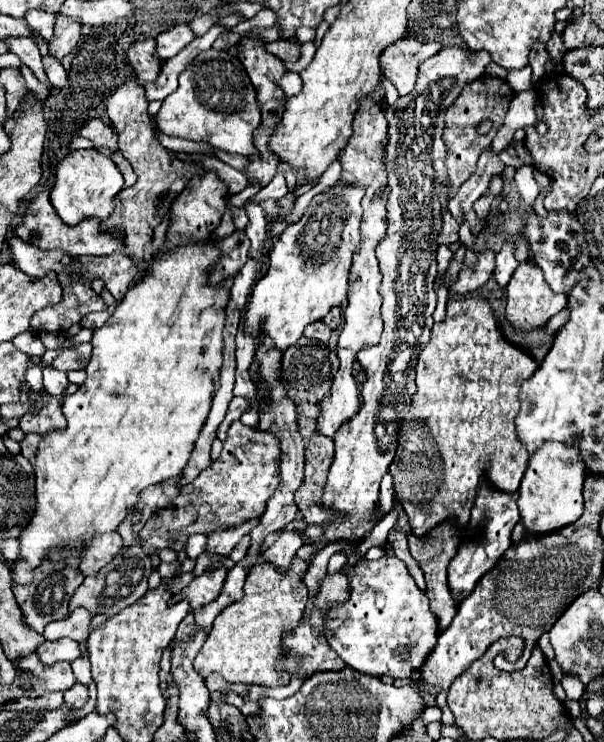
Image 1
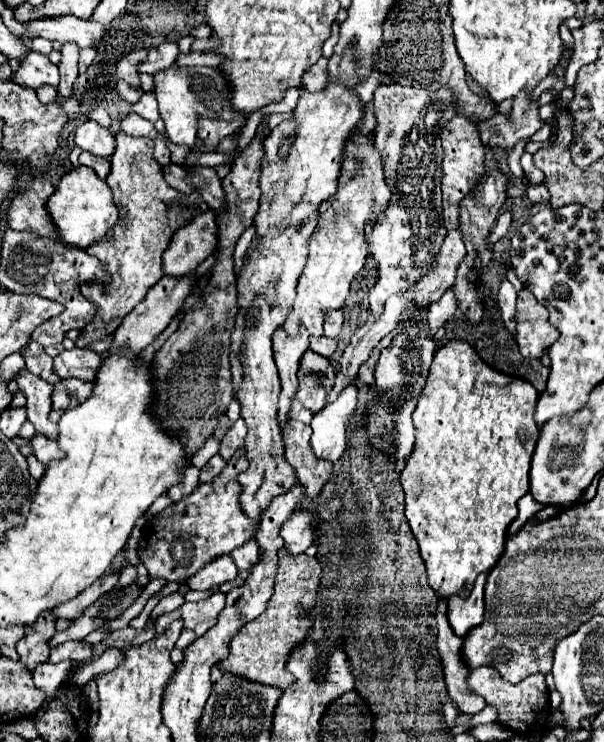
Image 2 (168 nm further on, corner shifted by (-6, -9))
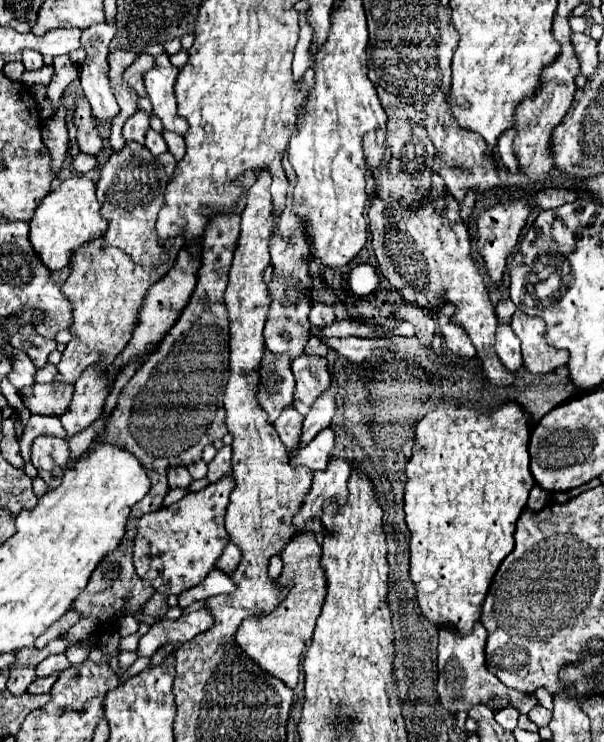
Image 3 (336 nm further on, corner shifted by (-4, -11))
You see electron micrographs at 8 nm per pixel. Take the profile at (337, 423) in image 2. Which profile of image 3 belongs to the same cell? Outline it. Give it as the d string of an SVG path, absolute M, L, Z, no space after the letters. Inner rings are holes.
M324 428L308 446L300 448L296 458L292 458L292 464L302 464L310 470L324 470L332 458L334 448L334 432L330 428Z

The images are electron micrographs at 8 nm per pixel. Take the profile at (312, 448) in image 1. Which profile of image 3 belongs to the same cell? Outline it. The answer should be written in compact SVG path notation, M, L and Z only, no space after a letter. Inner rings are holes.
M286 408L286 410L278 416L278 420L274 422L274 428L276 428L282 444L284 444L290 452L292 452L292 450L298 446L298 442L300 442L302 420L304 420L304 418L298 416L296 408Z

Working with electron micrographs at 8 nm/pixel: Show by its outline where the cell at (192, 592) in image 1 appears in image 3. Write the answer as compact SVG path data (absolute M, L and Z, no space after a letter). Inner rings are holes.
M190 612L182 614L178 620L158 620L142 638L138 644L138 656L150 658L158 648L166 644L184 644L192 640L194 636L206 632L214 620L210 620L210 612Z

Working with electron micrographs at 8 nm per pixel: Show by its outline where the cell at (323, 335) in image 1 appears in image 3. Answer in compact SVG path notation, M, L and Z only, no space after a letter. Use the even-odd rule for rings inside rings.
M310 336L308 344L304 346L304 354L318 354L318 356L326 356L328 354L328 346L324 342L320 342L318 338Z

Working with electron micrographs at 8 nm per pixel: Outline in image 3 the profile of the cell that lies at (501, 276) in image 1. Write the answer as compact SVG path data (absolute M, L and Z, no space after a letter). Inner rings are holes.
M500 324L496 330L496 356L502 360L502 366L516 374L522 368L522 354L520 354L520 340L514 336L512 328L508 324Z

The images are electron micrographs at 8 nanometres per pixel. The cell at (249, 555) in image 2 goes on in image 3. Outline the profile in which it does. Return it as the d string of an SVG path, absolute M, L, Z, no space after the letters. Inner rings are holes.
M230 542L230 544L224 548L222 556L218 558L216 568L218 568L218 570L222 570L222 572L226 572L226 574L230 574L230 572L234 572L234 568L238 566L238 560L240 560L238 546L234 546L234 544Z

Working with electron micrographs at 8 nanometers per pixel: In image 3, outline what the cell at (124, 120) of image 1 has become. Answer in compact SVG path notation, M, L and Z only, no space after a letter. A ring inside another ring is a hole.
M126 144L100 170L96 196L102 204L100 214L108 220L108 232L78 248L70 258L70 276L60 292L72 304L72 340L62 352L54 382L74 386L88 366L98 364L102 366L98 370L104 374L128 344L148 288L174 266L184 246L182 236L168 242L158 242L156 236L156 218L164 204L166 184L168 176L164 168L156 168L156 158L142 144Z

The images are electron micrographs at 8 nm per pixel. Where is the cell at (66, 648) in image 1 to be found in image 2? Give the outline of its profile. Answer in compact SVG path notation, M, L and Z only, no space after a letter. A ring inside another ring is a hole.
M68 660L58 662L58 664L44 662L44 664L36 666L36 670L32 672L34 684L40 690L46 692L46 702L58 694L58 690L62 688L62 684L68 680L70 670L72 670L72 662L68 662Z

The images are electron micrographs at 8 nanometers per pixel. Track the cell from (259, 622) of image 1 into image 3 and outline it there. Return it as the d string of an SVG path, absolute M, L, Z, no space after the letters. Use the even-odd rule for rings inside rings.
M302 532L298 538L290 540L282 552L282 562L282 580L294 580L294 588L290 588L286 600L270 616L264 616L262 620L244 620L236 632L236 640L256 664L262 664L266 672L294 688L300 674L300 662L312 640L316 618L326 596L326 576L320 564L320 546L314 532Z

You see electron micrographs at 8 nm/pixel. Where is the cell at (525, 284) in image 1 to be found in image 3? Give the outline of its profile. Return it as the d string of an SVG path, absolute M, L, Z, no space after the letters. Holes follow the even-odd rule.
M516 310L510 326L522 342L524 366L532 374L548 374L548 372L554 372L560 366L566 366L568 352L556 350L556 348L546 344L542 318L526 316L522 310Z

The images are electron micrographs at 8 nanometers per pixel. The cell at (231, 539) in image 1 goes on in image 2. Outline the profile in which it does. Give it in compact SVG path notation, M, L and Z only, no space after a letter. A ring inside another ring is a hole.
M220 556L212 562L208 562L198 574L194 574L188 582L190 588L194 590L208 590L214 584L222 584L228 580L234 580L238 574L238 568L230 556Z

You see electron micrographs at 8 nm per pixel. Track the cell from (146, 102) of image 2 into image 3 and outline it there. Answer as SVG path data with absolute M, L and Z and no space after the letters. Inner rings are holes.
M136 112L134 116L130 116L130 120L126 120L124 128L122 128L122 136L126 142L138 142L138 144L144 144L144 136L146 136L146 130L150 128L148 126L148 118L150 114L146 112Z

